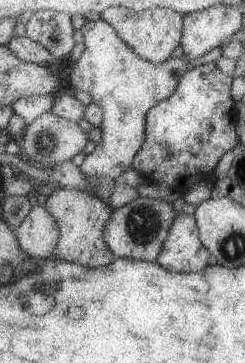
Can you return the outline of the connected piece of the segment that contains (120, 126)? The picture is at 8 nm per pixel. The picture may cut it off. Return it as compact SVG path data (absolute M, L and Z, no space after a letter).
M101 18L85 21L79 30L84 50L72 66L68 82L77 91L86 92L92 104L102 111L100 142L84 157L79 170L88 178L115 180L124 170L131 168L133 156L142 146L146 111L174 92L179 78L189 66L182 56L168 57L157 65L139 57Z

